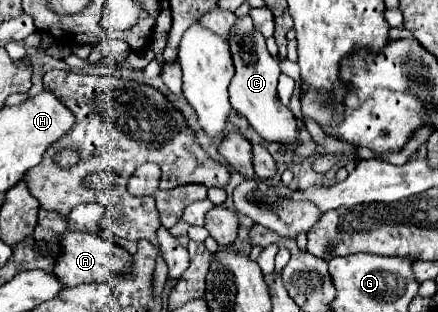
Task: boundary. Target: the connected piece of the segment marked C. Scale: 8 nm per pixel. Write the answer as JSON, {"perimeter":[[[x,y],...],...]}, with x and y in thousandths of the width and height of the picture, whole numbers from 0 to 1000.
{"perimeter":[[[546,51],[523,115],[523,160],[537,205],[537,244],[523,269],[523,327],[527,340],[555,365],[568,397],[596,429],[605,449],[628,455],[669,455],[678,449],[678,397],[660,346],[651,346],[632,314],[632,250],[637,250],[637,199],[605,154],[605,122],[591,96],[582,96],[573,51]]]}

